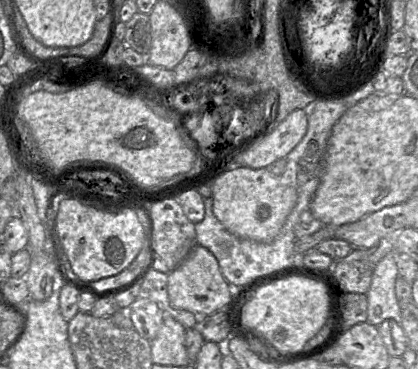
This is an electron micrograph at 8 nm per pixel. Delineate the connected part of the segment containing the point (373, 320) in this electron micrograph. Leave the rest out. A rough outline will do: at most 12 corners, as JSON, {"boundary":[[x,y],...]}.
{"boundary":[[394,252],[374,267],[367,323],[401,325]]}

